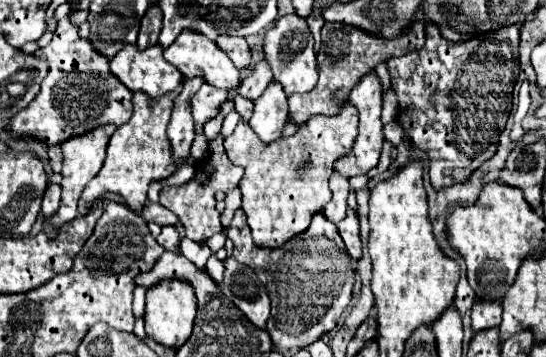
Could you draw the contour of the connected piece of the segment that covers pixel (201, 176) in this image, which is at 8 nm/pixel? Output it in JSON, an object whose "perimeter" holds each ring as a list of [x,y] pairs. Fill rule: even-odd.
{"perimeter":[[[221,135],[209,143],[209,155],[197,163],[197,173],[189,183],[179,185],[179,187],[163,187],[161,189],[159,203],[163,207],[171,209],[183,221],[187,237],[197,243],[205,243],[211,235],[221,231],[219,211],[215,209],[215,191],[231,191],[239,183],[239,177],[243,177],[241,169],[231,167],[231,161],[225,155],[225,149],[221,143],[223,143]]]}

